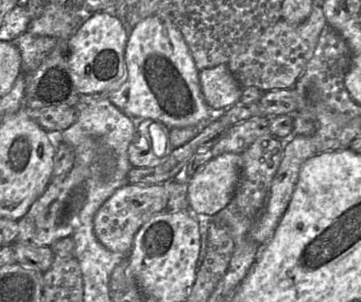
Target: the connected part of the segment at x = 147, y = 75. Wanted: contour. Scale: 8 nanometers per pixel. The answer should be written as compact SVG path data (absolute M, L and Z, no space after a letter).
M151 16L134 26L128 35L125 49L125 70L127 70L127 80L116 91L104 90L98 94L106 96L128 118L152 119L171 129L203 125L214 114L218 114L212 112L206 104L200 86L200 71L195 65L182 33L171 23Z

